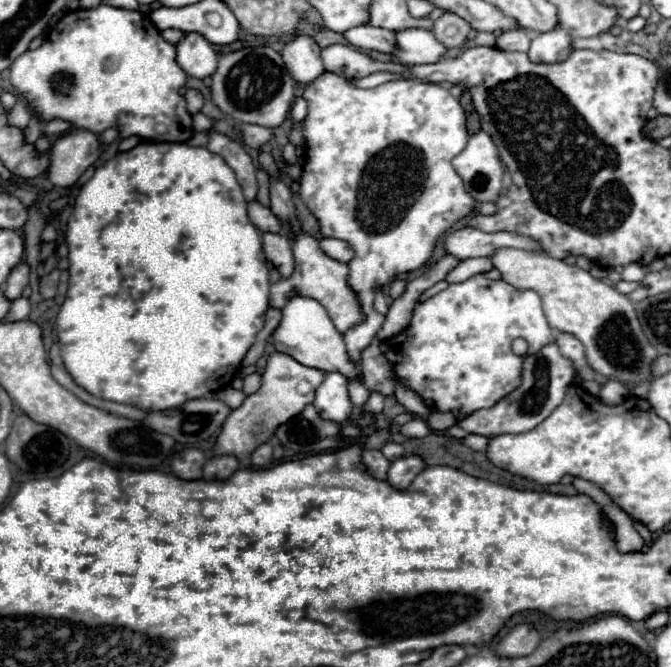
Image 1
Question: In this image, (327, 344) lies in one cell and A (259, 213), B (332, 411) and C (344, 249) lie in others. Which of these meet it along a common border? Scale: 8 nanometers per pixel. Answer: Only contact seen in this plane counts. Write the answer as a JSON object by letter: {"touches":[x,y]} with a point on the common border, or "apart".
{"A":"apart","B":{"touches":[339,372]},"C":"apart"}

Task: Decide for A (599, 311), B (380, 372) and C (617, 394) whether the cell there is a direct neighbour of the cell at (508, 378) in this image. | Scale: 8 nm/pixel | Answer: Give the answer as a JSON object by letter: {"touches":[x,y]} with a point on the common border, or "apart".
{"A":{"touches":[540,299]},"B":{"touches":[388,361]},"C":"apart"}

